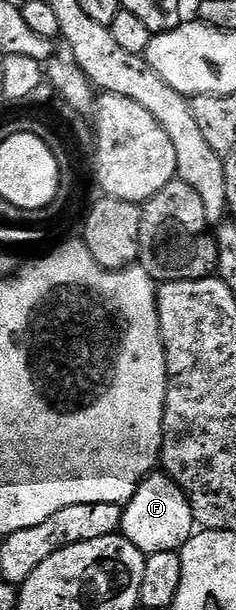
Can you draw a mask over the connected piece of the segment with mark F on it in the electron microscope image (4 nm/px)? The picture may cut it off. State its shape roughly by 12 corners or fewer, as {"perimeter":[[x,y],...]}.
{"perimeter":[[167,473],[145,475],[119,534],[145,555],[194,533],[192,506]]}

